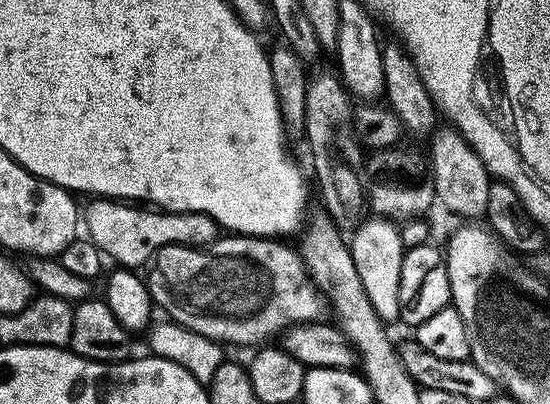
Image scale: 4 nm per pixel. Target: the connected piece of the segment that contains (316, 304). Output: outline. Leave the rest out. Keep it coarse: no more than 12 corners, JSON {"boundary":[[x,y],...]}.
{"boundary":[[226,234],[164,247],[149,296],[174,323],[257,349],[318,322],[300,250]]}

